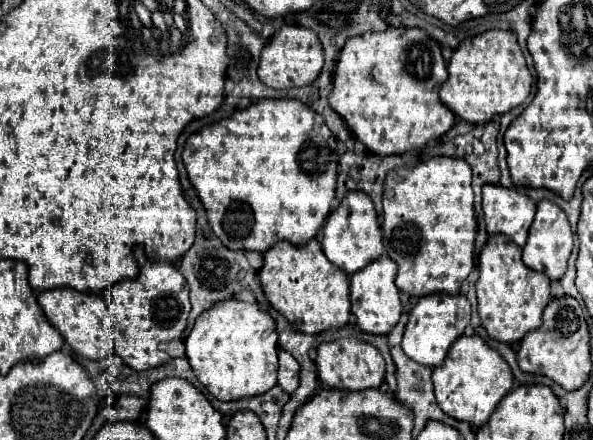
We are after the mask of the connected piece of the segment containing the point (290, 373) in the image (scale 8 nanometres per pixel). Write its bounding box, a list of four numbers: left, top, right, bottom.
[278,350,300,394]

